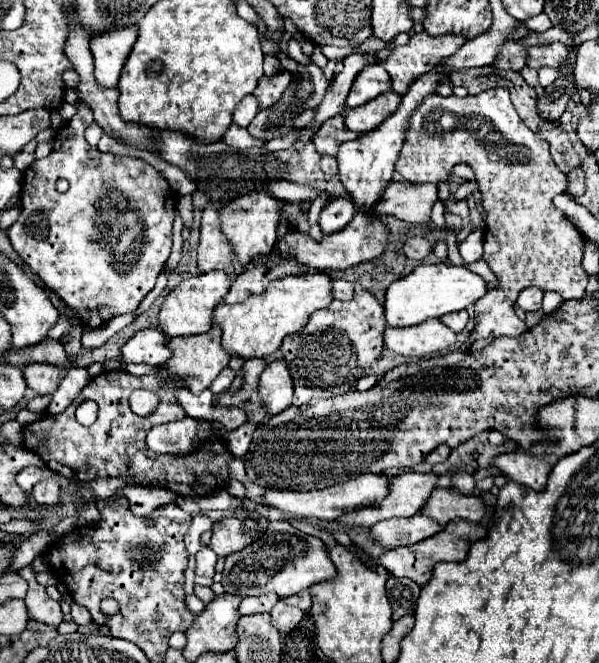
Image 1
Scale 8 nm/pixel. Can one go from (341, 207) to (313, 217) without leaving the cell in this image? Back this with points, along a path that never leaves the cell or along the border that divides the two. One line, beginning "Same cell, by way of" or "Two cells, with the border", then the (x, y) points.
Two cells, with the border (319, 223), (320, 212), (322, 212), (322, 208), (326, 206), (327, 202), (330, 199), (330, 196)

